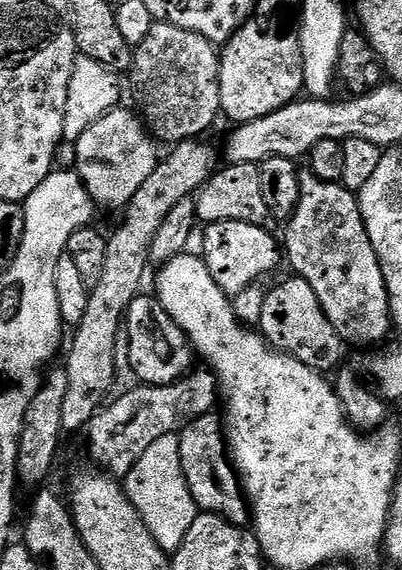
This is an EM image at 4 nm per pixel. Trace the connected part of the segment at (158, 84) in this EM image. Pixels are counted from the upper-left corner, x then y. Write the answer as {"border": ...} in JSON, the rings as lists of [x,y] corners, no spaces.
{"border":[[[158,21],[145,41],[133,48],[129,78],[134,106],[160,144],[196,140],[214,125],[215,118],[220,118],[219,57],[216,44],[201,37],[201,33],[189,33],[189,29]]]}

